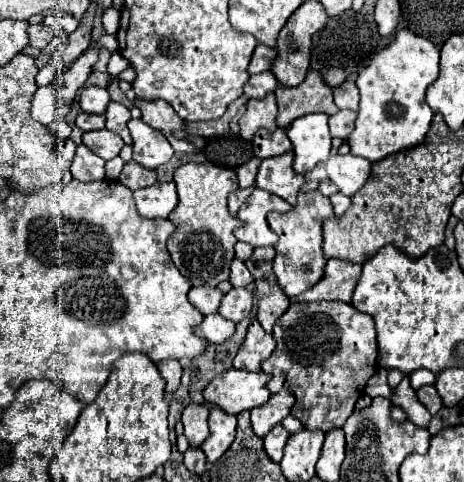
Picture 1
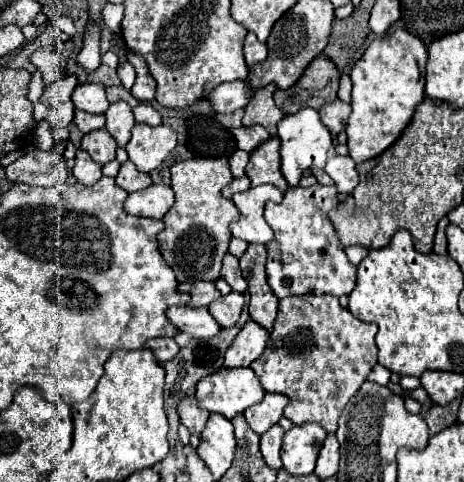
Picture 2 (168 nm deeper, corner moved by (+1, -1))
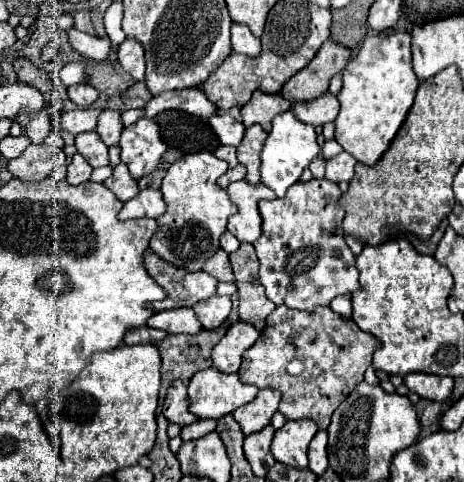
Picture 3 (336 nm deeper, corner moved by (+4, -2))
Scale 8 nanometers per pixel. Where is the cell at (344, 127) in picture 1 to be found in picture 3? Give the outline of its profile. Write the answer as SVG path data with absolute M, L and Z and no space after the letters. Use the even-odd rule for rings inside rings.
M326 91L320 99L312 99L310 103L292 103L292 111L296 113L296 119L312 127L320 127L328 121L334 121L338 109L340 109L338 99L330 91Z

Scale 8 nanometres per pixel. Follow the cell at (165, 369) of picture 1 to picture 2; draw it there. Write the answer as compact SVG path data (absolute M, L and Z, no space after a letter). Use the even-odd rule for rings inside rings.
M155 338L155 340L149 340L145 346L151 348L155 358L159 360L159 364L167 364L179 352L179 346L173 338Z

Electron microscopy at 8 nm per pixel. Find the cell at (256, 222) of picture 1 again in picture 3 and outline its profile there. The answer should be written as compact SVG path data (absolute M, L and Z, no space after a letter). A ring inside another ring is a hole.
M236 181L228 185L228 197L236 205L236 215L228 219L228 231L246 243L254 243L262 233L262 217L258 213L258 201L260 199L274 199L274 191L268 189L262 183L248 183L248 181Z

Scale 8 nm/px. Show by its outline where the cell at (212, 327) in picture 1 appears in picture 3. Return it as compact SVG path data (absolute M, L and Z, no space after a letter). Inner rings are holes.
M188 307L154 313L148 319L148 327L162 329L162 331L168 331L168 333L188 333L188 335L196 335L196 333L202 331L200 321L196 319L194 311L188 309Z

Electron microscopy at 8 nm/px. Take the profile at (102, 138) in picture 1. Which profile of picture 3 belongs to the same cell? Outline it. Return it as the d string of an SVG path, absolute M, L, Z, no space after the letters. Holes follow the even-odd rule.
M96 131L76 135L76 149L92 167L108 165L108 147L100 141Z

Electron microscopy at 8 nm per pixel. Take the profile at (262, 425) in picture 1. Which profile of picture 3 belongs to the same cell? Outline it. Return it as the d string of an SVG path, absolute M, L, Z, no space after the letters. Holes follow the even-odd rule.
M260 389L254 401L238 407L232 415L242 427L242 433L252 435L256 431L262 431L270 423L270 417L274 415L274 411L278 409L280 397L282 395L276 389Z

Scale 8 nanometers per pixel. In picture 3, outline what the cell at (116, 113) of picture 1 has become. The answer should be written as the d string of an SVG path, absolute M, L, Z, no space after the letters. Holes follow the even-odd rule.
M104 109L100 113L100 121L96 127L96 133L100 135L100 139L110 147L110 145L118 145L120 133L122 133L122 123L120 123L120 113L114 109Z

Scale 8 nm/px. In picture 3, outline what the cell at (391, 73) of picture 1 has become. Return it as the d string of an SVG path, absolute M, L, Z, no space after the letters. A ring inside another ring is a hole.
M396 31L390 35L366 37L362 49L352 57L342 75L344 81L338 93L340 113L334 121L334 139L356 161L376 165L402 127L418 89L418 77L412 69L410 35Z

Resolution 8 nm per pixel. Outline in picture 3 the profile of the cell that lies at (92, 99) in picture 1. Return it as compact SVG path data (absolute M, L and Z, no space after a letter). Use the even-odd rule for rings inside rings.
M78 83L78 85L68 87L68 97L76 107L88 109L98 99L98 91L88 83Z

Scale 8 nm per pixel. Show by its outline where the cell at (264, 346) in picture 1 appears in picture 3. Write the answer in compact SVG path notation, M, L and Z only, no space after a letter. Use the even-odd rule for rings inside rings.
M232 323L220 343L212 349L212 367L224 373L236 373L242 363L242 353L250 349L258 337L260 331L256 331L252 323Z

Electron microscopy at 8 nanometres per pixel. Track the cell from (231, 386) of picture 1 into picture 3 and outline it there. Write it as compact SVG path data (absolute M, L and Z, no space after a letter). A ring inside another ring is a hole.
M214 367L196 373L188 383L188 405L196 417L220 419L250 403L258 393L256 385L242 383L238 373L222 373Z

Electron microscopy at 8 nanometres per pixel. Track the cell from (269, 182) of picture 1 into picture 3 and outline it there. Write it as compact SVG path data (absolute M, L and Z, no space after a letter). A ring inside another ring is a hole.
M250 125L244 131L238 149L238 161L248 169L246 179L250 183L260 183L260 151L266 139L266 131L260 125Z

